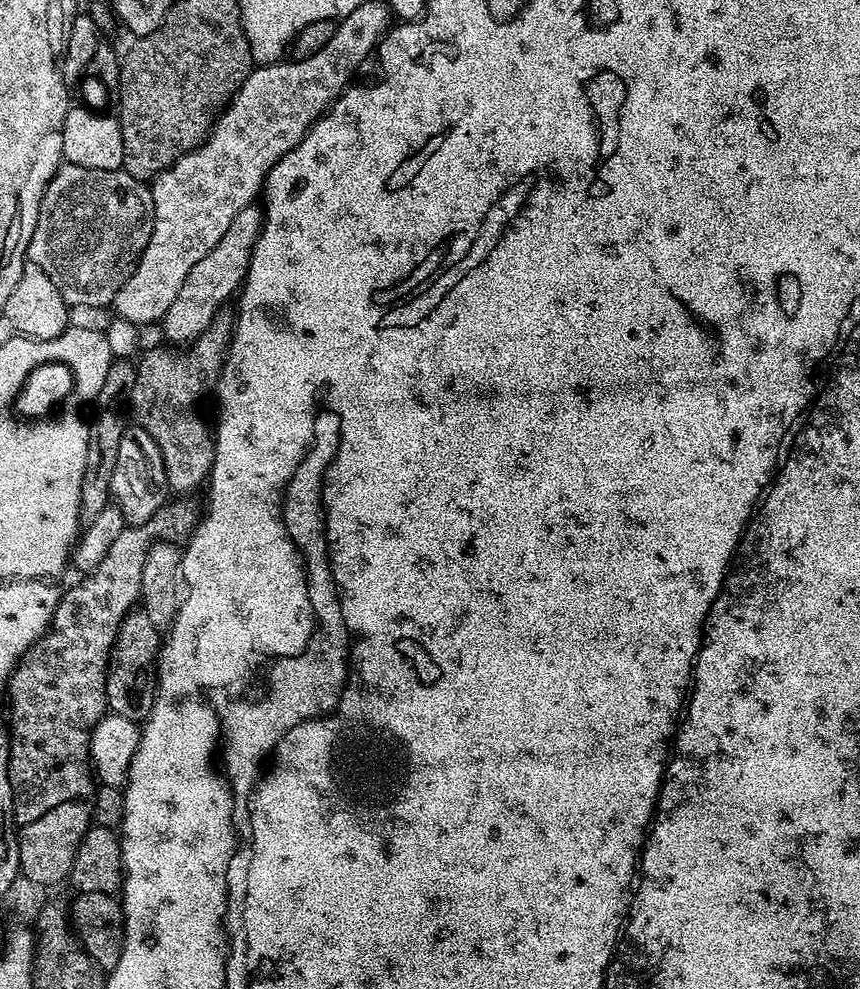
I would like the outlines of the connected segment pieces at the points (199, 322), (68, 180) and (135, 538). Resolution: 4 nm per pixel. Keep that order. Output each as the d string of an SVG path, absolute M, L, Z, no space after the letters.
M250 206L230 222L230 230L218 238L218 246L200 259L194 270L186 274L186 282L178 290L178 298L170 302L170 310L166 310L162 321L164 336L169 345L182 344L188 346L197 340L204 331L211 326L213 320L222 312L224 303L237 295L238 289L244 283L244 276L248 272L248 263L252 257L252 248L256 239L260 237L262 227L262 212L259 207Z
M64 162L44 191L27 259L46 270L50 282L58 286L69 306L104 308L108 304L109 307L139 264L140 255L146 242L150 242L153 230L154 198L151 187L145 181L136 180L123 170L90 170L86 166Z
M172 498L169 499L164 505L162 505L153 516L148 519L145 524L137 524L135 526L125 526L118 536L115 538L114 542L110 543L110 548L106 550L105 557L102 558L100 562L98 562L95 569L93 569L90 574L85 575L84 581L81 584L76 584L73 586L72 589L65 591L63 595L60 597L60 601L58 602L58 606L56 607L55 614L52 615L52 623L48 625L45 633L43 636L40 637L39 640L36 641L35 644L32 645L31 648L28 649L27 652L24 653L23 657L20 661L16 664L16 668L13 670L11 676L8 678L8 682L6 685L6 691L8 691L8 725L6 725L6 731L10 737L10 743L12 745L12 757L8 759L8 777L10 778L10 786L12 787L12 811L10 813L11 819L15 821L17 825L23 826L29 824L30 822L39 822L39 820L45 819L49 814L51 814L56 808L63 808L65 804L69 802L76 802L79 801L79 796L84 796L93 791L94 788L94 769L90 763L90 753L88 747L90 746L90 742L92 741L92 727L97 724L106 715L109 711L109 706L107 702L107 672L109 666L109 657L112 655L112 648L115 646L116 635L119 632L119 626L122 621L126 618L126 616L131 612L133 609L137 607L138 601L141 599L140 595L140 587L142 586L142 570L143 570L143 563L146 562L146 556L148 552L148 548L151 547L153 543L156 541L173 541L173 542L184 542L187 541L188 537L192 535L194 529L196 529L198 523L198 512L195 512L194 509L191 508L190 505L187 504L187 499L184 498Z

